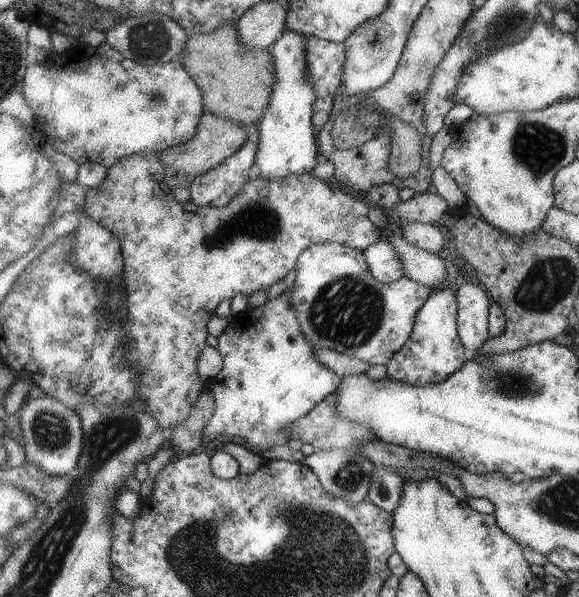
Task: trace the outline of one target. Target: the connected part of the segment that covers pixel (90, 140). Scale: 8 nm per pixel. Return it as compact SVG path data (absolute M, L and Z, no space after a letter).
M108 42L97 47L72 46L63 53L48 56L45 64L31 61L24 91L25 99L33 108L37 128L46 136L45 143L52 143L58 151L74 157L80 165L98 163L107 169L130 155L166 151L170 147L186 144L198 134L205 113L201 88L180 59L143 65L130 60Z

